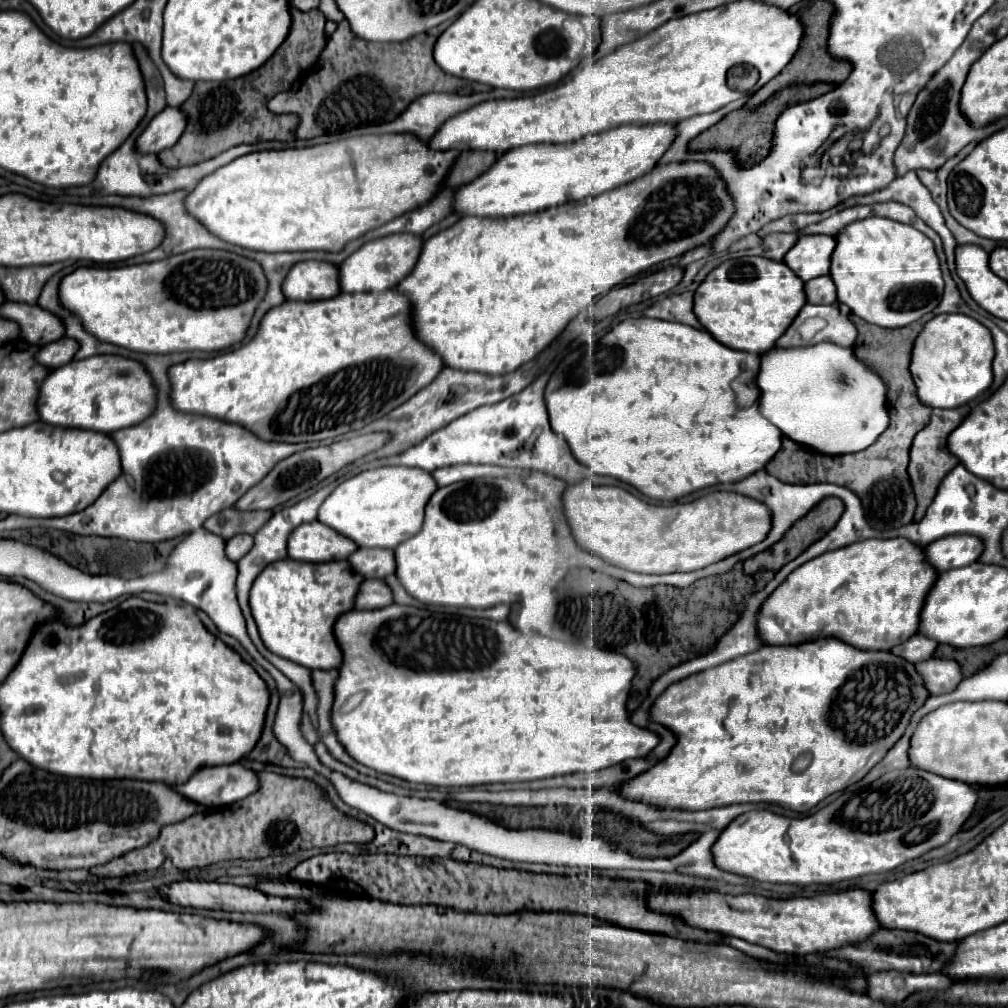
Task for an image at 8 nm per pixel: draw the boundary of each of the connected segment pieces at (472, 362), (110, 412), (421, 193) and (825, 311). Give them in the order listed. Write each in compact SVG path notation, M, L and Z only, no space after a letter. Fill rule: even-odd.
M697 160L657 164L647 176L631 184L575 204L547 208L547 212L511 216L511 220L461 218L423 244L413 272L397 288L411 298L417 336L435 348L445 366L465 372L507 374L533 360L603 292L645 272L653 264L711 244L733 214L735 200L727 192L723 176L711 164Z
M101 354L85 360L71 360L55 368L41 384L39 414L43 422L63 428L83 428L95 432L117 432L131 424L143 422L155 412L157 388L151 374L137 360Z
M379 134L379 136L360 135L357 138L344 138L337 142L327 142L319 146L309 148L285 148L285 150L261 150L255 154L247 154L243 158L235 158L235 162L229 162L227 166L215 170L213 174L205 176L197 188L187 196L187 210L199 218L199 222L219 236L225 242L249 248L249 250L263 250L263 252L295 252L295 250L325 250L325 252L339 252L347 242L363 236L365 232L383 226L385 222L391 222L395 216L403 212L411 212L411 208L421 208L429 200L435 198L435 194L443 186L443 176L447 176L447 168L451 168L451 160L455 160L459 152L435 152L427 148L427 142L419 140L411 134Z
M841 302L831 306L811 306L805 304L787 328L787 332L777 340L777 346L807 346L819 342L833 342L839 346L853 346L857 338L855 324L849 320L849 308Z

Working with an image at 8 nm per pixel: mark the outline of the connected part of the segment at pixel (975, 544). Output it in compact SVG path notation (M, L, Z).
M955 534L931 542L925 548L925 552L933 568L945 572L945 570L953 570L977 562L979 556L983 554L983 540L971 534Z

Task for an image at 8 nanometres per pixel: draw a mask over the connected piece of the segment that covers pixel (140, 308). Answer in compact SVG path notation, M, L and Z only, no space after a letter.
M191 250L191 252L183 252L177 256L169 256L167 260L157 260L157 262L149 262L149 264L131 264L131 266L121 266L121 268L77 268L75 272L71 272L69 276L63 278L61 286L59 286L59 296L61 296L61 304L69 310L73 310L87 332L91 332L93 336L97 336L103 342L111 342L135 352L145 352L145 354L169 354L169 352L185 352L185 350L201 350L201 352L217 352L223 348L229 348L237 342L241 342L249 330L249 324L253 320L255 308L261 304L263 296L267 294L267 276L263 276L263 268L259 268L259 262L239 256L235 252L227 252L227 250Z

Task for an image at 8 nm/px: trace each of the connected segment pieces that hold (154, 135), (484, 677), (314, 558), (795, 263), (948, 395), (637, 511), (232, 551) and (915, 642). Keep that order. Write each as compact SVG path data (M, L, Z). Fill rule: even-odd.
M167 106L149 122L145 132L139 136L137 150L141 154L147 154L147 152L157 154L163 148L171 148L183 134L185 124L187 124L187 118L183 116L183 110Z
M391 604L381 610L349 610L337 620L335 636L343 650L343 666L339 668L341 676L335 684L333 726L337 730L339 742L347 748L347 752L357 762L375 768L377 772L429 786L479 786L493 782L525 782L573 772L597 772L623 760L643 758L655 748L655 744L659 744L659 736L655 736L655 732L635 726L629 718L627 700L631 694L631 680L635 676L635 662L631 662L627 656L619 652L603 650L599 646L589 648L585 644L569 644L563 640L541 636L537 632L519 632L509 622L495 622L489 618L467 618L439 610L399 604ZM361 690L367 692L361 704L351 712L341 714L337 708L341 708L349 696Z
M307 522L293 530L289 536L289 558L301 562L329 562L329 560L345 560L355 552L355 544L351 540L343 540L339 532L331 532L331 528L323 528L323 524Z
M801 236L797 244L785 254L785 264L803 280L829 274L831 254L837 242L833 236Z
M939 314L931 318L913 346L911 376L917 386L917 396L933 408L959 408L975 400L993 382L993 340L991 332L965 314Z
M589 480L567 486L565 516L575 540L613 566L641 574L693 572L751 548L767 538L771 510L735 492L709 492L689 504L653 506L619 486L593 486Z
M237 534L237 536L233 536L231 540L227 540L225 552L227 552L227 558L229 558L229 560L237 562L237 560L243 558L251 548L253 548L253 536L251 536L251 534Z
M915 634L905 644L897 644L895 648L891 648L891 652L895 656L901 656L901 658L917 664L917 662L923 662L923 660L931 658L935 648L937 648L935 640L931 640L931 638L923 636L923 634Z

